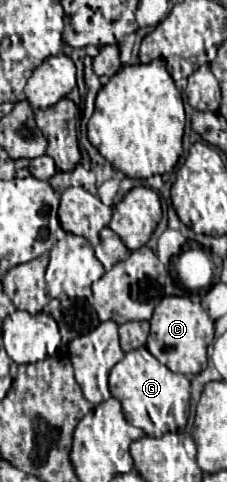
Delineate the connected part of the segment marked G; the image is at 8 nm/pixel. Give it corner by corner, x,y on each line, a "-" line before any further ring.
146,347
134,349
124,355
110,371
110,393
122,403
126,419
140,427
146,435
162,437
168,431
184,429
188,421
191,382
182,373
172,373
166,365
158,363

